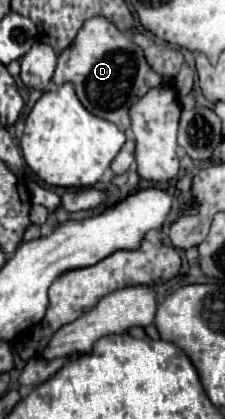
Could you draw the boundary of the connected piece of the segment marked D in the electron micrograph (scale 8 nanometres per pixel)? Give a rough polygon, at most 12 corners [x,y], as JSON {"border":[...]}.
{"border":[[84,22],[52,80],[84,108],[130,128],[150,88],[174,84],[130,32]]}

